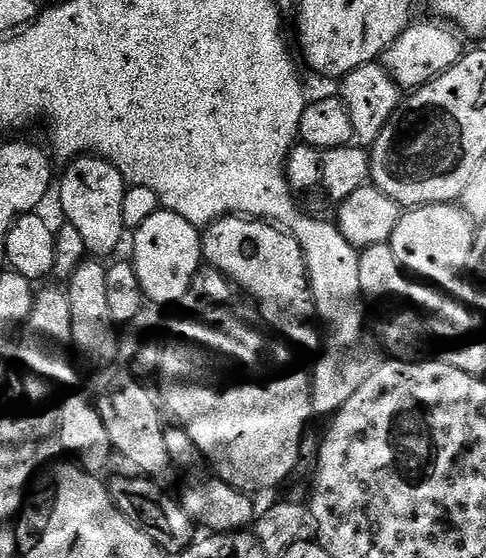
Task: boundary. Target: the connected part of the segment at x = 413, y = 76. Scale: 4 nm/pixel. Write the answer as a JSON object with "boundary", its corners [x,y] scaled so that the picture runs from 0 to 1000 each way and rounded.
{"boundary":[[[891,34],[868,36],[862,43],[860,38],[846,41],[782,102],[786,120],[798,125],[802,138],[819,149],[821,159],[870,158],[905,133],[914,133],[955,97],[955,65],[947,52],[924,36]]]}

